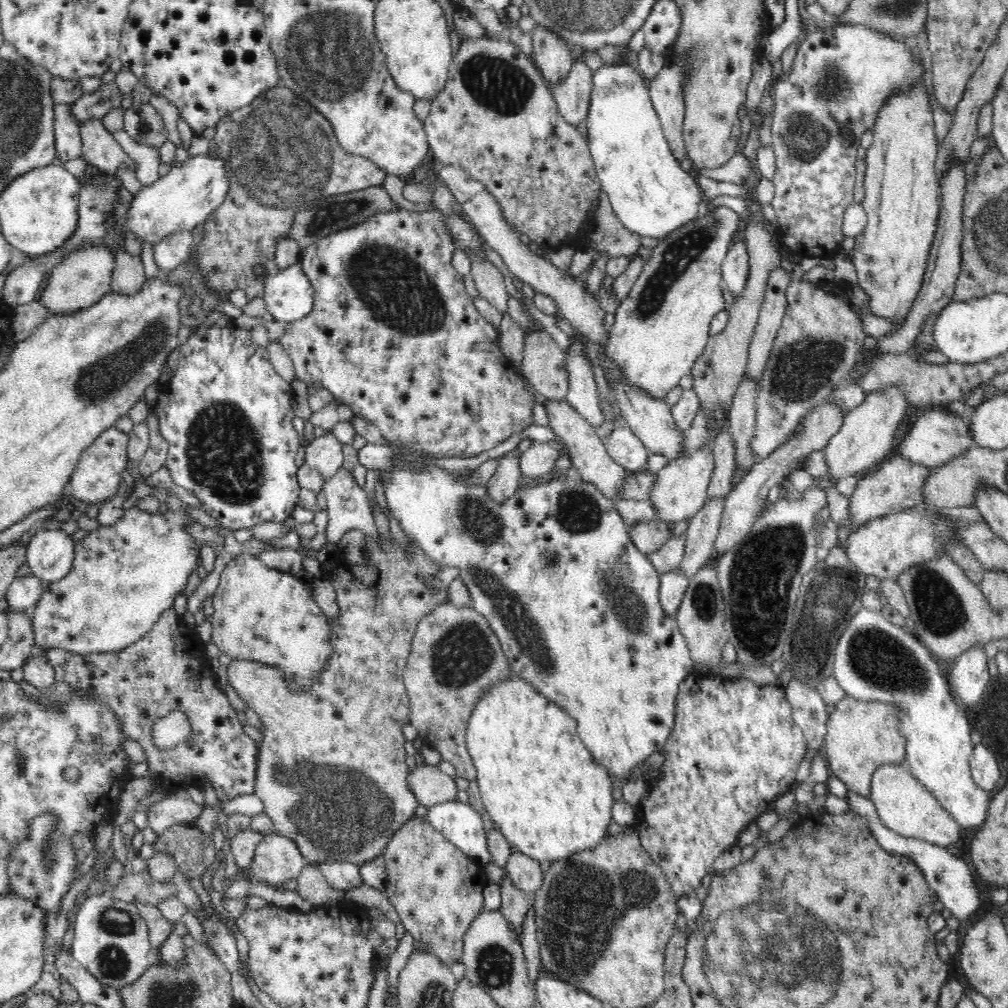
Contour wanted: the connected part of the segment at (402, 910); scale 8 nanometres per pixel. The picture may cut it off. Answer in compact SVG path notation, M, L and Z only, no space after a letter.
M414 815L401 825L401 827L392 834L389 842L385 846L383 855L384 858L382 858L382 864L384 864L386 876L388 876L387 897L397 910L396 918L399 925L402 928L410 929L415 940L422 940L423 942L427 942L427 944L431 944L431 946L433 946L434 955L436 955L440 962L442 962L442 965L451 966L454 962L460 961L463 950L462 936L464 936L464 932L466 932L466 929L470 926L470 921L479 912L483 911L482 889L485 887L486 882L489 879L488 875L480 869L478 865L474 864L474 862L471 862L471 860L466 857L462 857L459 850L456 847L451 846L451 844L443 838L442 834L430 824L427 815Z

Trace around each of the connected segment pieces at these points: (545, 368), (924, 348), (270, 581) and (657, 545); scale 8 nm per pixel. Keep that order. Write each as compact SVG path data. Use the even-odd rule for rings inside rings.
M544 330L534 333L524 343L524 373L546 397L546 402L565 402L567 382L563 351Z
M942 310L928 313L919 322L917 335L911 342L908 350L909 357L917 364L927 364L928 358L938 351L938 339L936 339L936 322L940 320Z
M250 553L236 554L224 566L218 588L211 599L214 608L211 639L220 651L228 653L234 659L280 663L290 681L298 687L311 681L311 676L323 665L329 651L324 613L320 611L316 602L306 595L304 588L298 582L294 582L288 574L266 568Z
M688 519L667 525L649 521L628 530L628 533L632 544L647 556L656 550L660 550L661 546L668 540L684 536L689 525L690 520Z

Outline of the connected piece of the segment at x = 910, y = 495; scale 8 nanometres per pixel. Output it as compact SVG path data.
M905 454L891 456L876 472L859 480L856 493L852 499L852 513L855 515L857 526L866 524L868 520L894 514L906 509L920 508L926 502L926 484L932 476L934 466L927 466L922 462L911 460Z

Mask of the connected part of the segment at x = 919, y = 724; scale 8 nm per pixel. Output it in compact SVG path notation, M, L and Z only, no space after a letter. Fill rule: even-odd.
M861 608L839 640L834 650L834 662L828 670L836 677L846 693L860 699L882 699L896 701L902 705L903 732L908 737L906 746L906 765L918 782L949 812L952 820L962 828L980 828L990 810L991 799L988 791L974 781L969 758L973 752L970 741L970 724L965 716L964 708L954 696L950 683L932 657L932 653L914 634L906 634L902 628L887 621L881 612Z

